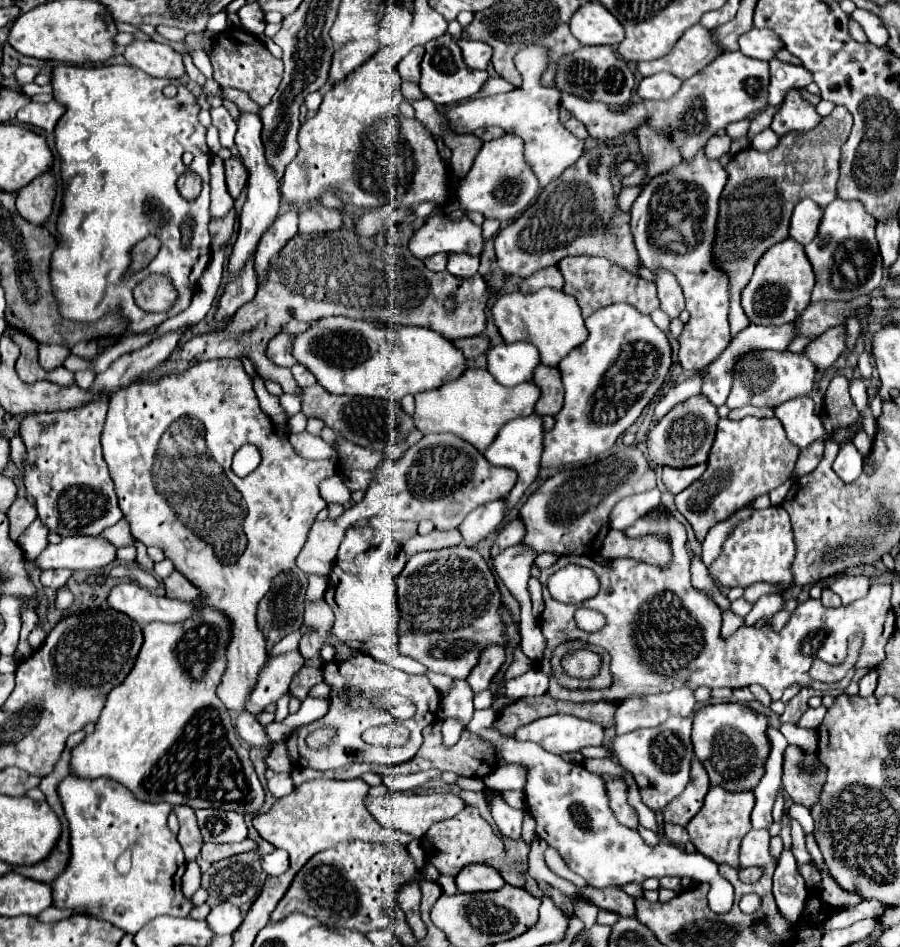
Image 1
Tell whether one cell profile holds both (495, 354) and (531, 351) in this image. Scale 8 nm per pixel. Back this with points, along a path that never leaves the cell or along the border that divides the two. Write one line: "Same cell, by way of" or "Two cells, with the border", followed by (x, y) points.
Same cell, by way of (495, 351), (504, 352)

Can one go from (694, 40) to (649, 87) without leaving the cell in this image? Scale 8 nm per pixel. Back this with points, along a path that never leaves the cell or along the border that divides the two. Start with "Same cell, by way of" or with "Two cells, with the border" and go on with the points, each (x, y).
Two cells, with the border (644, 77), (653, 76), (658, 74), (658, 72), (670, 72), (670, 74), (683, 81)

